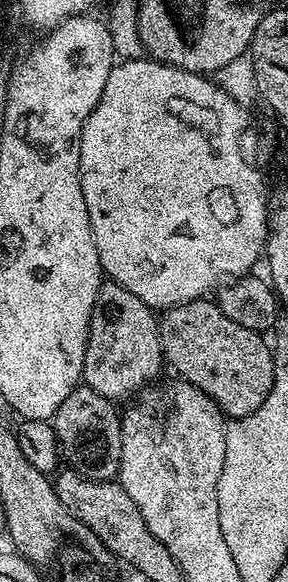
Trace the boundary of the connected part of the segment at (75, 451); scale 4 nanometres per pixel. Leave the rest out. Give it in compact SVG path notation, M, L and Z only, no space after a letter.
M80 384L68 392L64 404L56 408L52 419L54 431L58 436L60 454L71 467L84 478L93 482L109 482L118 477L118 461L122 447L122 418L119 407L109 402L100 392L88 385Z

